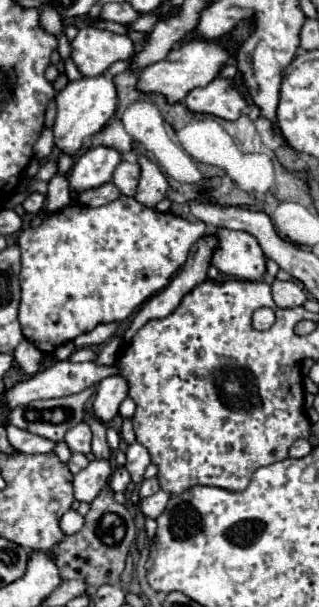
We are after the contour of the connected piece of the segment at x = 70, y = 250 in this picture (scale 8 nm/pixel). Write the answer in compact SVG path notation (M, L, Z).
M120 196L100 208L84 204L68 204L48 216L38 228L26 228L20 234L22 272L20 272L20 312L18 320L22 334L44 354L52 354L64 342L88 332L98 322L122 322L144 300L160 292L172 274L186 262L192 244L206 234L204 222L190 222L174 214L162 214L152 208L142 208L134 198Z

